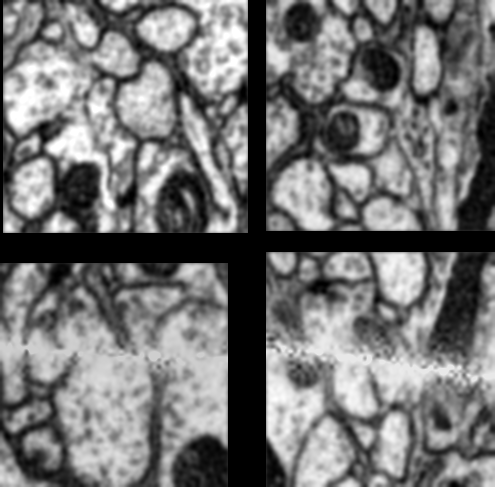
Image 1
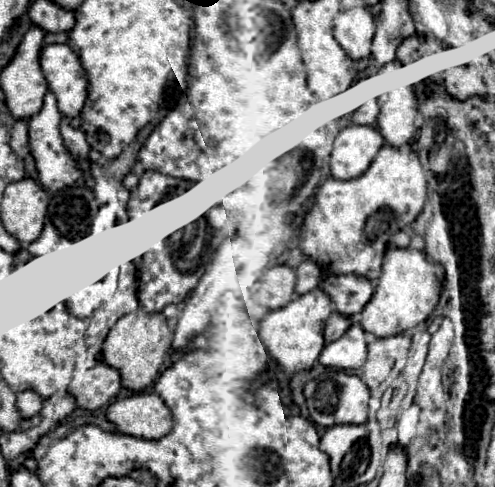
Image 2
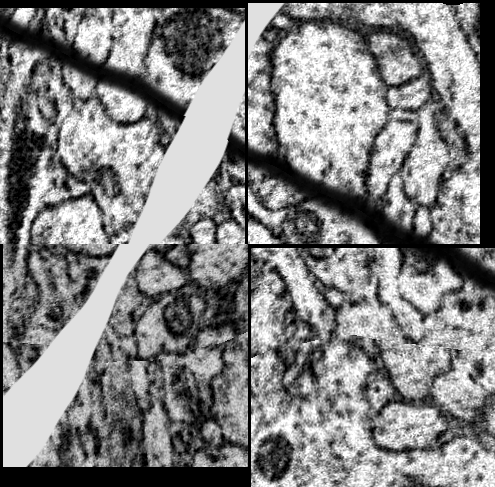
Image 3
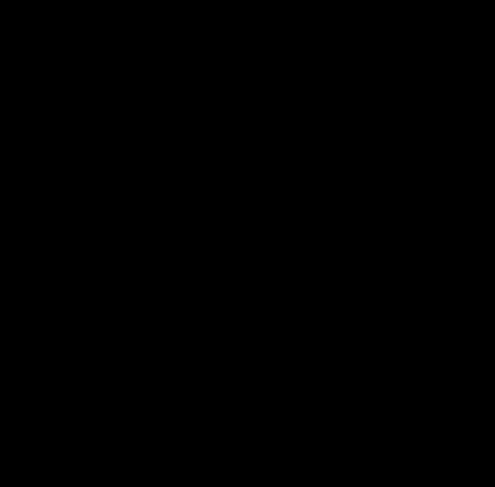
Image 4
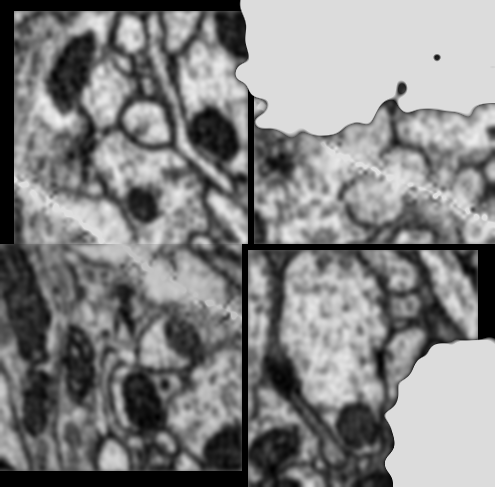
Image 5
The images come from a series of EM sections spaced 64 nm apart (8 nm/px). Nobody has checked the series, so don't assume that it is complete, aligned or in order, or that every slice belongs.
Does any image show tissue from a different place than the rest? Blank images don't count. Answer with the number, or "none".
none

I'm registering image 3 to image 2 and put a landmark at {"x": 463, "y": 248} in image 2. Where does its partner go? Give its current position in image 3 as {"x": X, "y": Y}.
{"x": 20, "y": 205}

